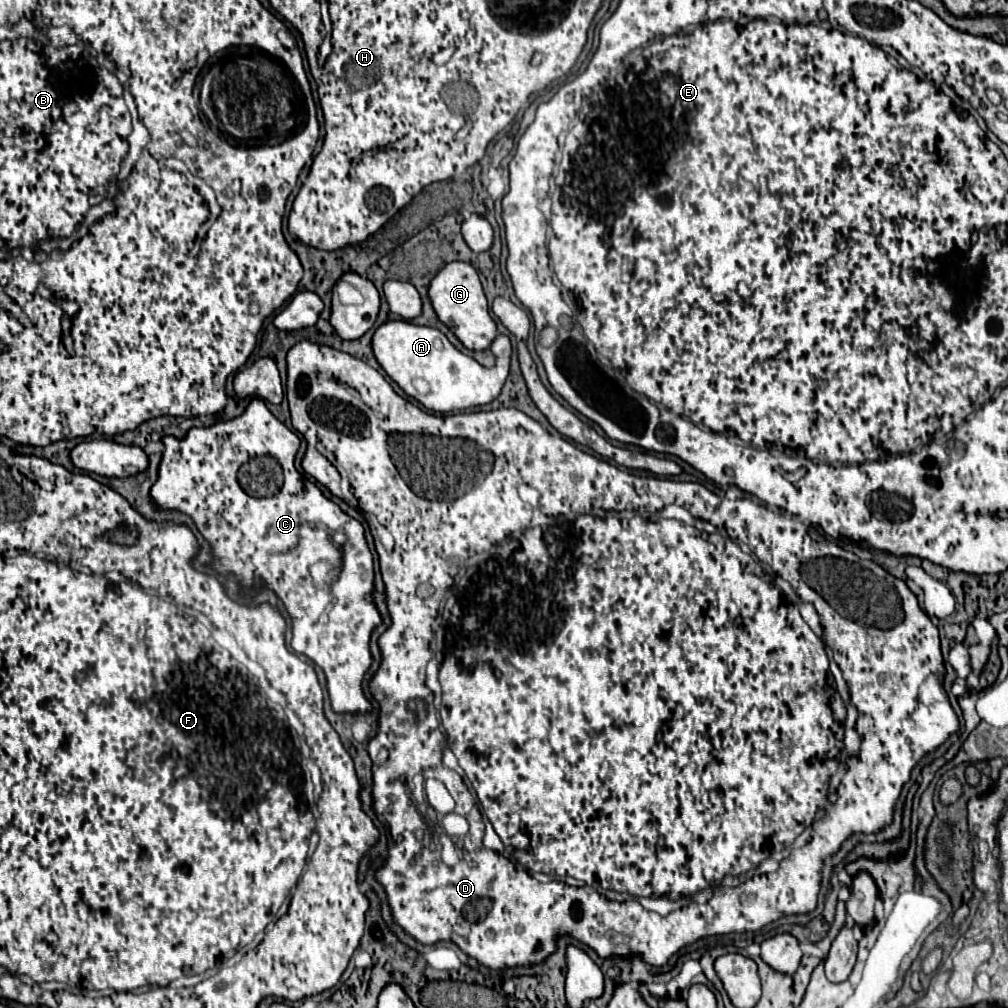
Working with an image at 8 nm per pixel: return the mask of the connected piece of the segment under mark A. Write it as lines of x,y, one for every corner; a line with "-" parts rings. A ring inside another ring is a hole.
386,321
380,325
374,333
372,349
388,377
392,377
420,405
436,413
464,411
492,403
500,395
508,375
508,367
504,367
502,361
488,369
476,359
460,353
442,331
420,327
410,321

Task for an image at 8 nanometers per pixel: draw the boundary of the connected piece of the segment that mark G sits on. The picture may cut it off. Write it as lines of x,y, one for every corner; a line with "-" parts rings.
462,261
448,263
432,279
428,295
430,295
430,301
434,305
438,319
464,343
464,347
468,347
472,351
484,351
492,345
492,341
498,335
498,327
496,327
494,319
490,317
482,283
472,265
462,263

